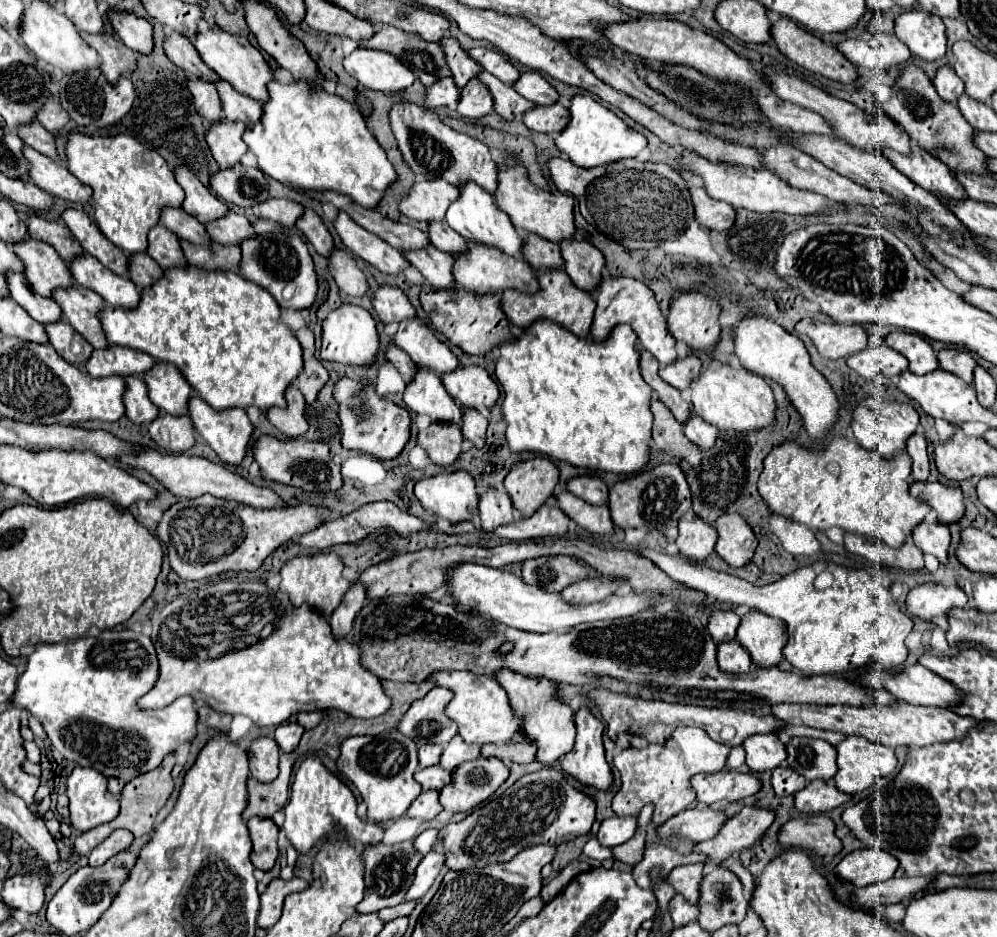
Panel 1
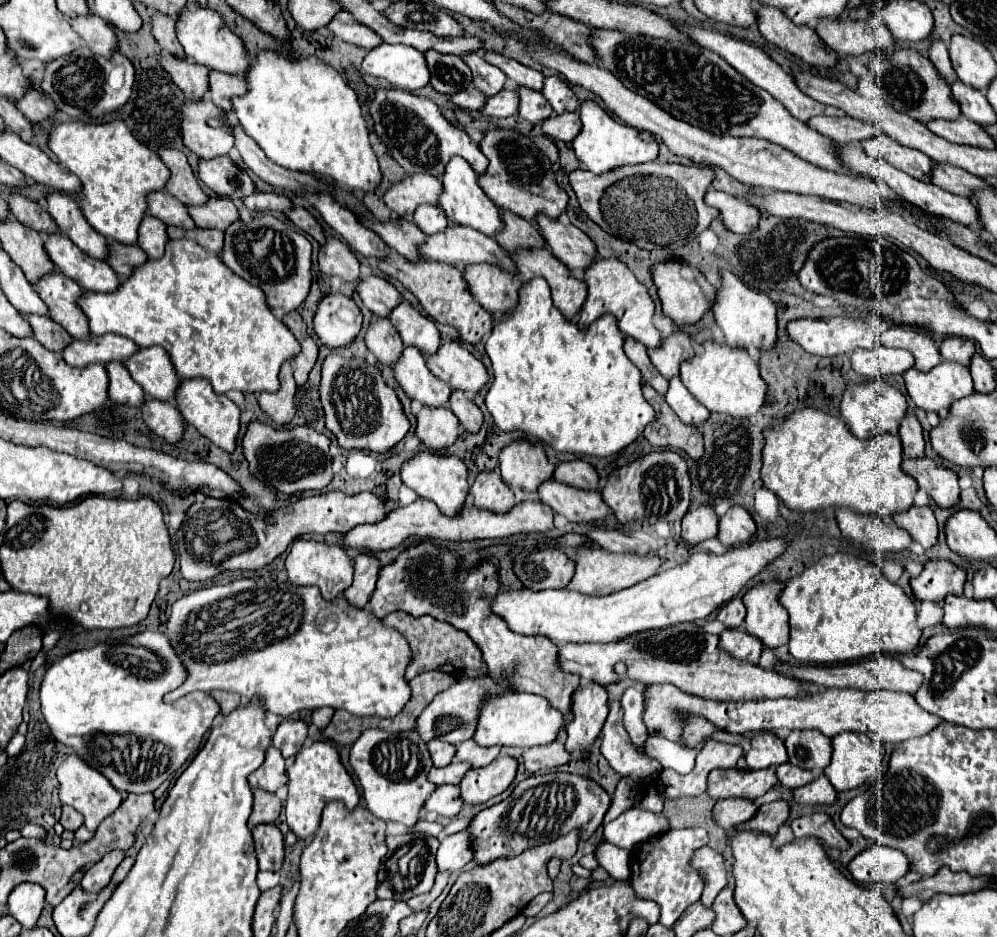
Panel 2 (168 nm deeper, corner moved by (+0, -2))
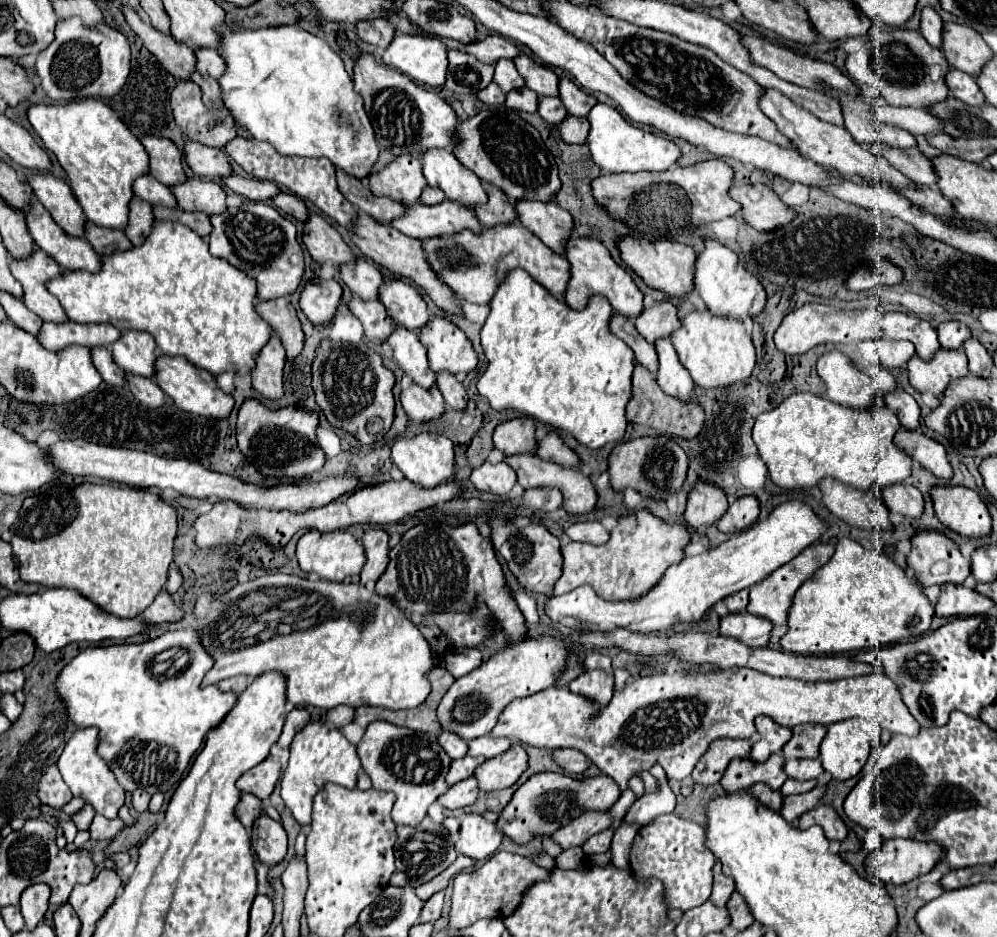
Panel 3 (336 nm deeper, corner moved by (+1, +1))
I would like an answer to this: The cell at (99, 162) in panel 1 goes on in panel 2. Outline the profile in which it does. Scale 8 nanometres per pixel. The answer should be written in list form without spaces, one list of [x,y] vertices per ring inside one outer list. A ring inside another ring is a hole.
[[[79,120],[59,122],[49,132],[49,148],[59,158],[59,164],[81,180],[81,210],[87,222],[107,240],[135,244],[137,228],[147,212],[147,192],[163,190],[169,180],[169,170],[159,156],[139,144],[123,120],[107,124],[85,124]]]

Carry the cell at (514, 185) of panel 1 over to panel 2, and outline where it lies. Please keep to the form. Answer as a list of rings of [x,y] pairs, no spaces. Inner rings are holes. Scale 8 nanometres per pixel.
[[[493,128],[485,132],[479,148],[489,160],[489,168],[479,174],[479,186],[501,210],[511,210],[525,220],[533,220],[539,212],[557,218],[565,210],[567,194],[555,182],[549,158],[529,136],[511,128]]]

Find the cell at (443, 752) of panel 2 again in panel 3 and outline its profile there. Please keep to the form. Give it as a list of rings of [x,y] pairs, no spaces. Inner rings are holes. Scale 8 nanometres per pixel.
[[[442,731],[438,737],[438,743],[442,745],[442,749],[446,749],[450,759],[460,759],[468,753],[468,745],[466,741],[462,741],[458,735],[450,733],[450,731]]]

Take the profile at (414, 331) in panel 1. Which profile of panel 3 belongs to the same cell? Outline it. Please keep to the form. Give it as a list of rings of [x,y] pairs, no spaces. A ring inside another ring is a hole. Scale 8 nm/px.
[[[386,279],[380,287],[380,301],[398,325],[416,333],[428,325],[426,303],[412,285],[398,279]]]

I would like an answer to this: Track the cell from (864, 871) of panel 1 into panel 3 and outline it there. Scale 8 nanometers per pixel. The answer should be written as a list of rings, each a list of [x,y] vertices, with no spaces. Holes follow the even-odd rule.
[[[890,839],[866,857],[868,871],[884,883],[902,885],[928,873],[940,859],[942,849],[932,843],[910,839]]]

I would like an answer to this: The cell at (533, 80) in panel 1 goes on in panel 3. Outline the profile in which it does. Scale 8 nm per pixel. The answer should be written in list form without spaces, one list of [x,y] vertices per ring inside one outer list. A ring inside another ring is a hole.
[[[560,77],[560,101],[566,107],[568,115],[578,115],[584,117],[590,107],[596,103],[596,99],[592,95],[588,95],[586,91],[582,91],[580,87],[576,87],[568,77]]]

